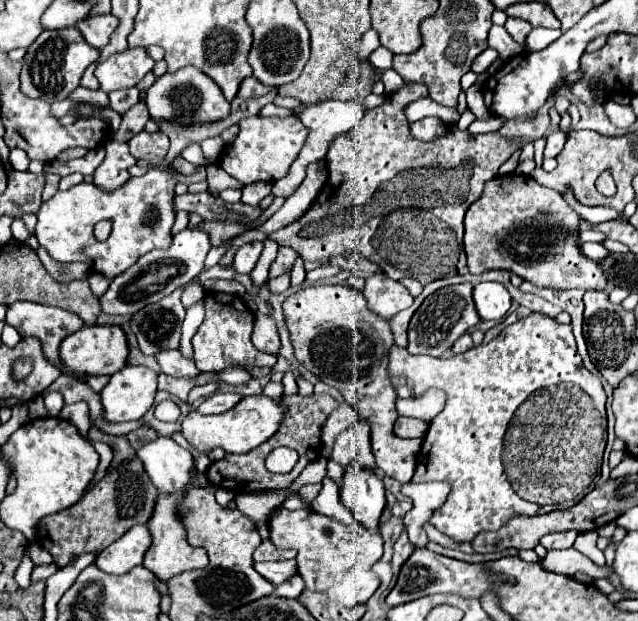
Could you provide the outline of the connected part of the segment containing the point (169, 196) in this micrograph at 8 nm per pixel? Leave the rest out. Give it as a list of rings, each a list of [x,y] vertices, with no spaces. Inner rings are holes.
[[[149,168],[141,178],[129,178],[113,192],[101,192],[95,184],[81,182],[65,192],[59,190],[53,198],[41,204],[35,236],[53,260],[85,262],[89,264],[89,272],[101,274],[111,282],[115,276],[121,276],[121,272],[131,268],[143,254],[169,248],[173,242],[171,228],[175,224],[173,196],[175,180],[155,168]],[[103,218],[113,220],[113,230],[105,242],[99,242],[93,236],[93,226]]]

